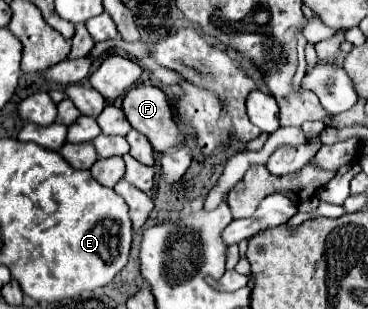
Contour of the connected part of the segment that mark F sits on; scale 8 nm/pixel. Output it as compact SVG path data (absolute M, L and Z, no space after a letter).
M137 85L123 99L123 113L133 129L143 133L155 151L163 153L181 143L167 95L153 85Z

